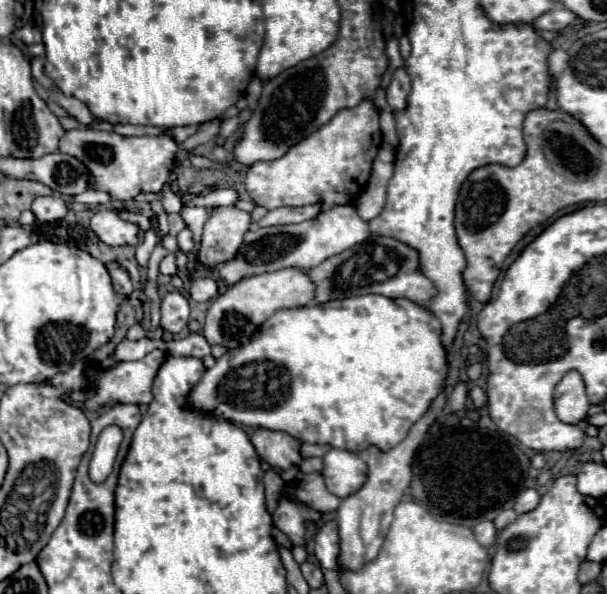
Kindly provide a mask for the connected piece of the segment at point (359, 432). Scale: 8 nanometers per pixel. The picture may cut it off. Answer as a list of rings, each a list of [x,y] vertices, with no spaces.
[[[361,295],[361,297],[347,297],[329,301],[325,305],[311,305],[301,309],[283,309],[277,311],[259,331],[257,337],[253,337],[247,345],[241,345],[237,349],[227,351],[221,359],[217,359],[215,367],[207,369],[203,373],[203,379],[191,389],[191,395],[187,395],[187,403],[199,411],[207,411],[215,415],[217,419],[227,419],[235,425],[249,425],[249,427],[265,427],[275,431],[285,431],[291,437],[307,443],[319,443],[319,445],[331,445],[337,449],[347,451],[363,451],[369,445],[377,445],[379,449],[387,451],[395,447],[399,441],[405,439],[411,425],[429,409],[431,401],[437,397],[443,381],[447,377],[447,351],[441,345],[441,323],[433,317],[431,311],[425,307],[411,303],[407,299],[389,299],[383,295]]]

